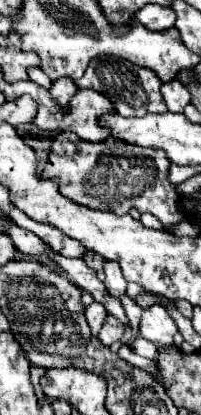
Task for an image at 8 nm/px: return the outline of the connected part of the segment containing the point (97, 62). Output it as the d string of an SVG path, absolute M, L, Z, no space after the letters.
M109 56L93 58L89 62L85 76L81 80L77 80L75 84L79 88L93 88L93 90L105 94L115 104L115 108L121 116L145 116L149 112L155 112L155 114L167 112L165 100L159 92L159 88L161 88L159 76L155 72L141 68L141 66L135 66L127 60L115 60L115 58L109 58Z

